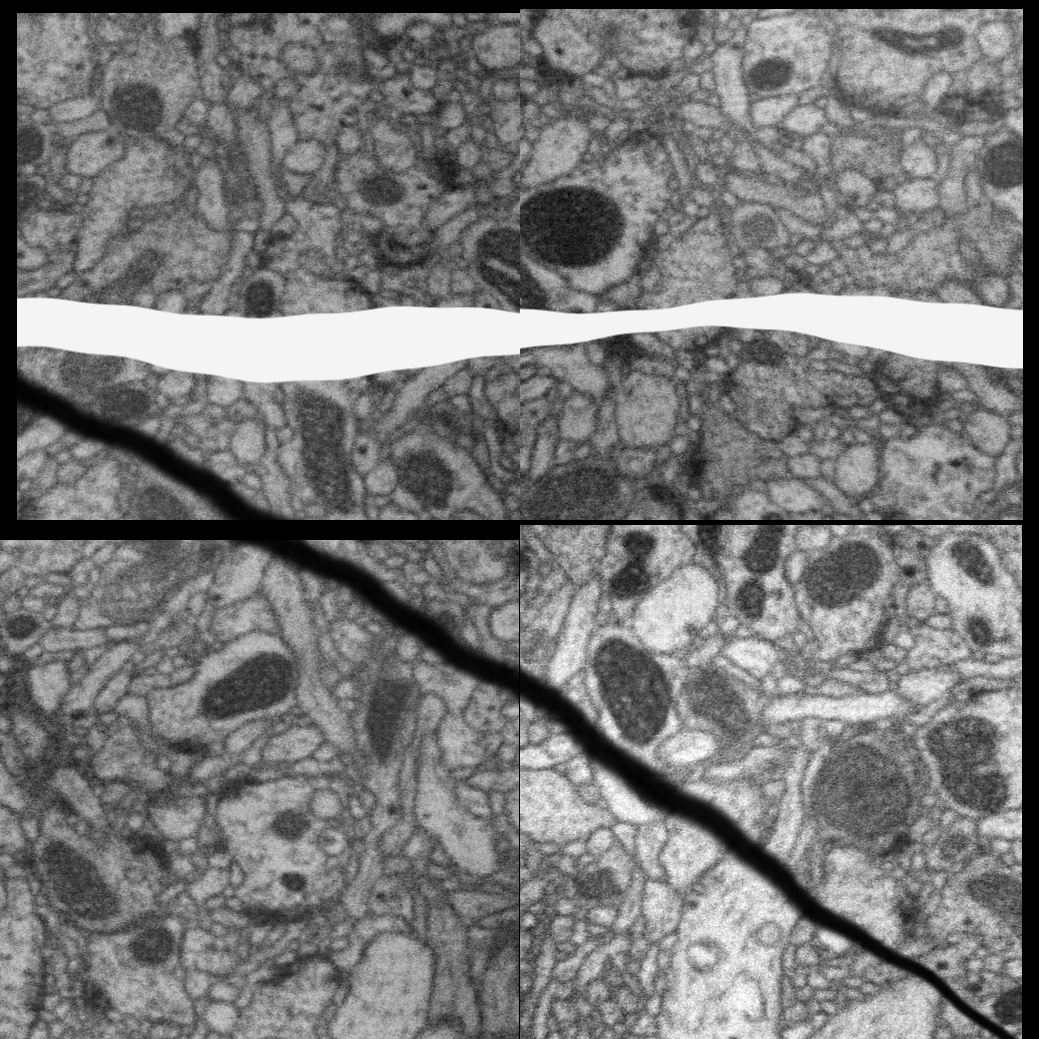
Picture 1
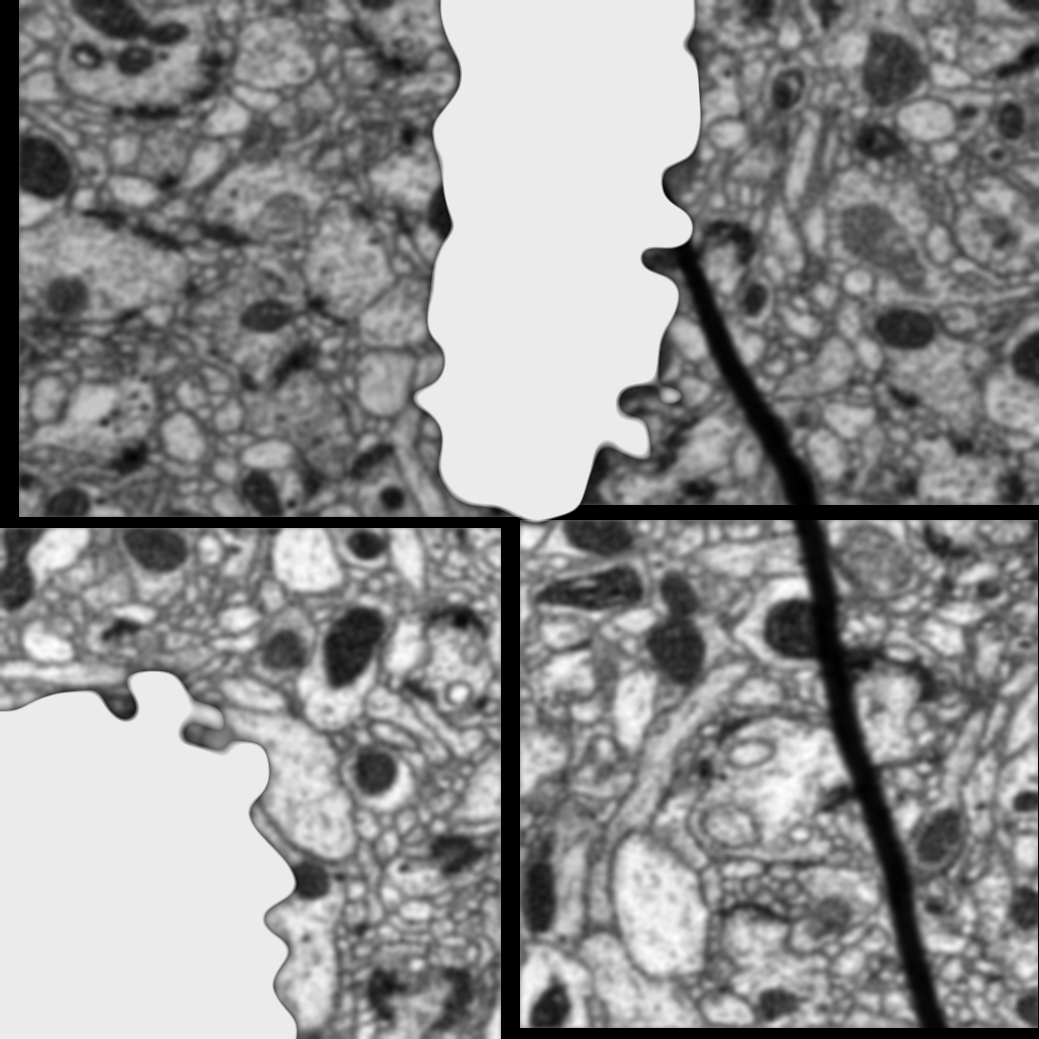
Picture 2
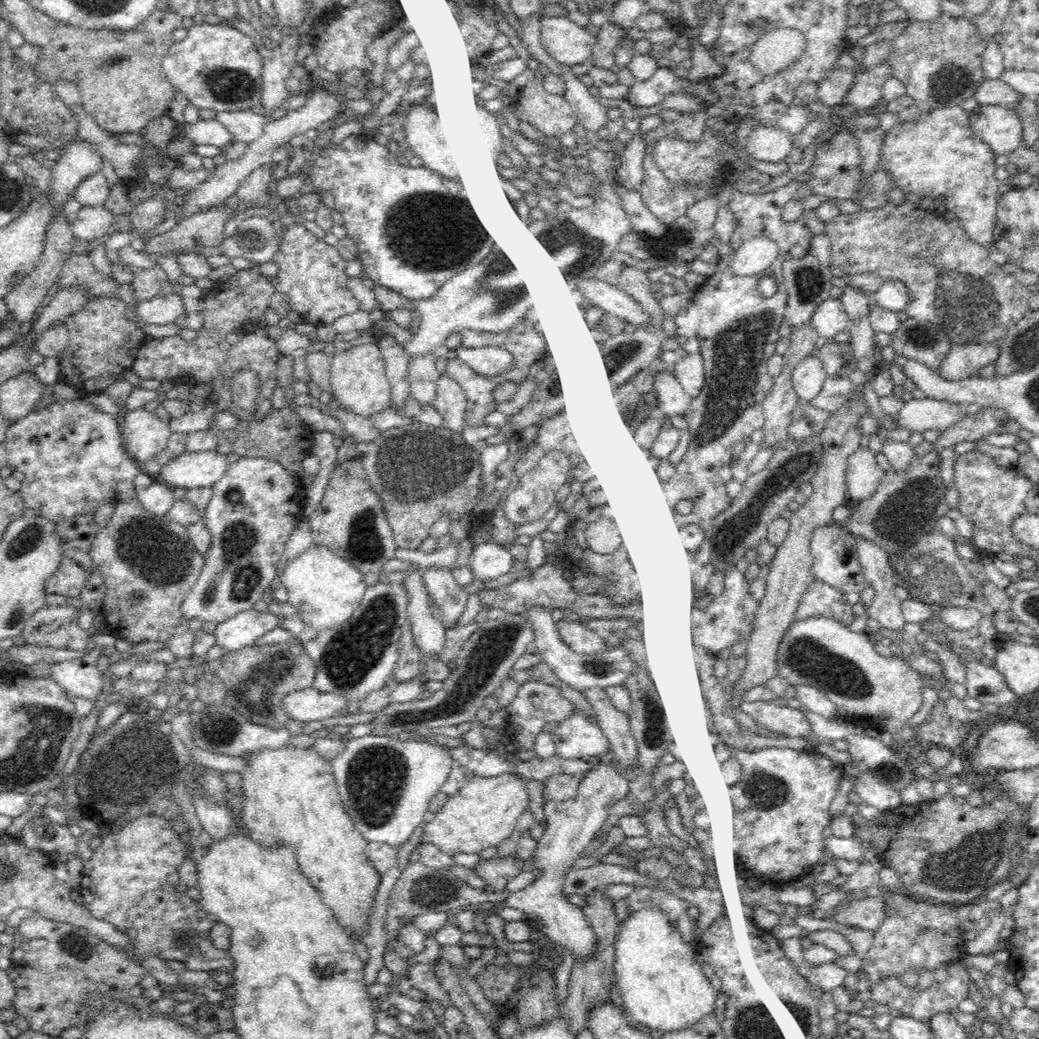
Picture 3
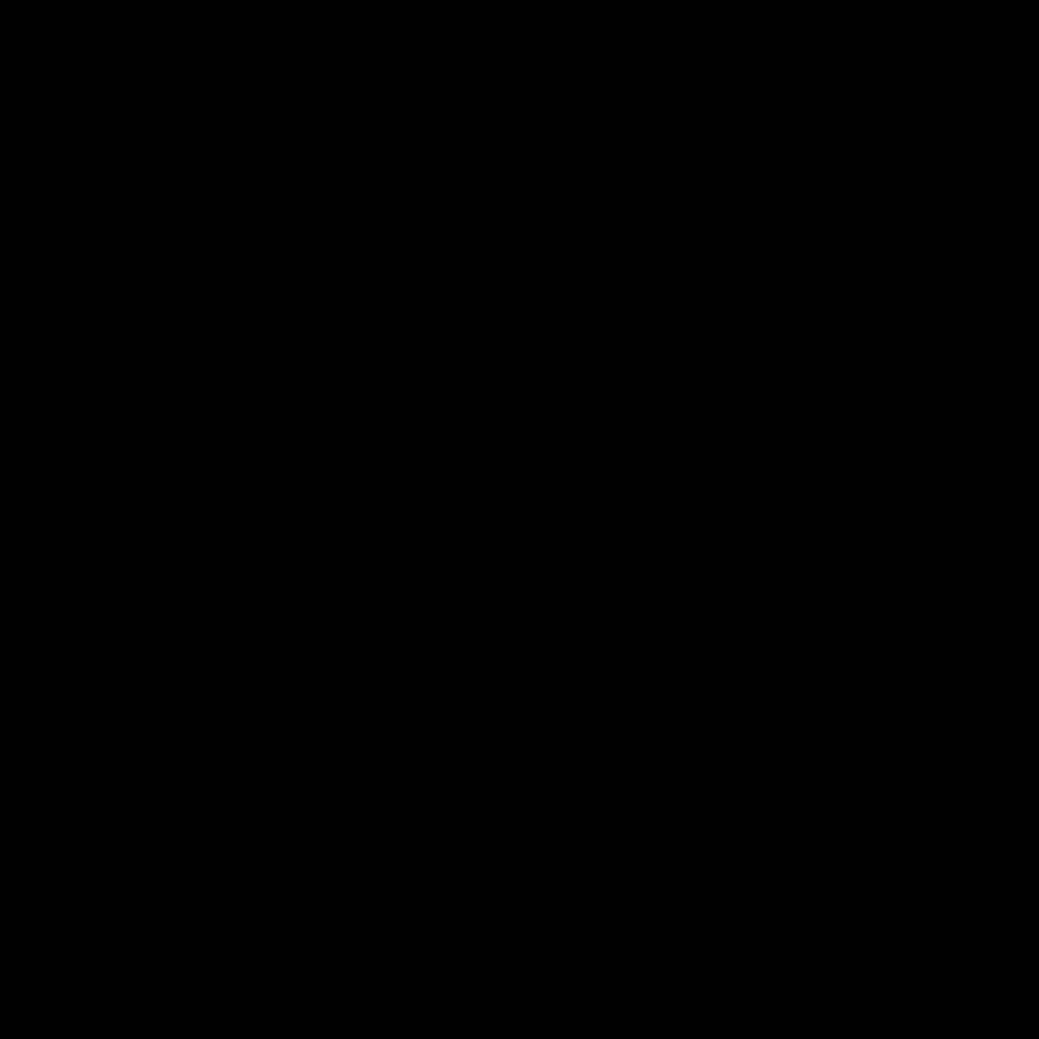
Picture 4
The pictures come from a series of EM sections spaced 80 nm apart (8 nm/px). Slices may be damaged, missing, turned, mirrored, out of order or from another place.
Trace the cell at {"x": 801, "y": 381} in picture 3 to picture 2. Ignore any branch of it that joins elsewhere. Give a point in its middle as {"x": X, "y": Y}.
{"x": 746, "y": 350}

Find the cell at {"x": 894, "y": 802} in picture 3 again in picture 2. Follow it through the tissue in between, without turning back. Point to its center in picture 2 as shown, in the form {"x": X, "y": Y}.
{"x": 814, "y": 770}

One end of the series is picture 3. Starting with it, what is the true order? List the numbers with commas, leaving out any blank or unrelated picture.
3, 1, 2

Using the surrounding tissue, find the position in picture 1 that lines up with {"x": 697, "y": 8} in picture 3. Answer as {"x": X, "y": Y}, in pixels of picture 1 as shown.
{"x": 370, "y": 17}

